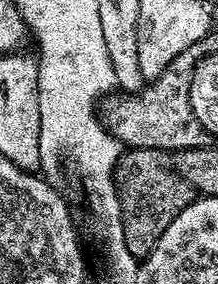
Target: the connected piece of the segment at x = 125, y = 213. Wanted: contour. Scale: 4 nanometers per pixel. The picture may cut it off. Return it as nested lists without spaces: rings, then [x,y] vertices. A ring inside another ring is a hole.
[[[135,147],[123,150],[114,167],[114,187],[118,191],[118,200],[122,206],[122,228],[128,253],[136,261],[146,258],[148,253],[160,241],[164,229],[196,198],[192,184],[178,175],[168,162],[167,156],[151,147]]]

